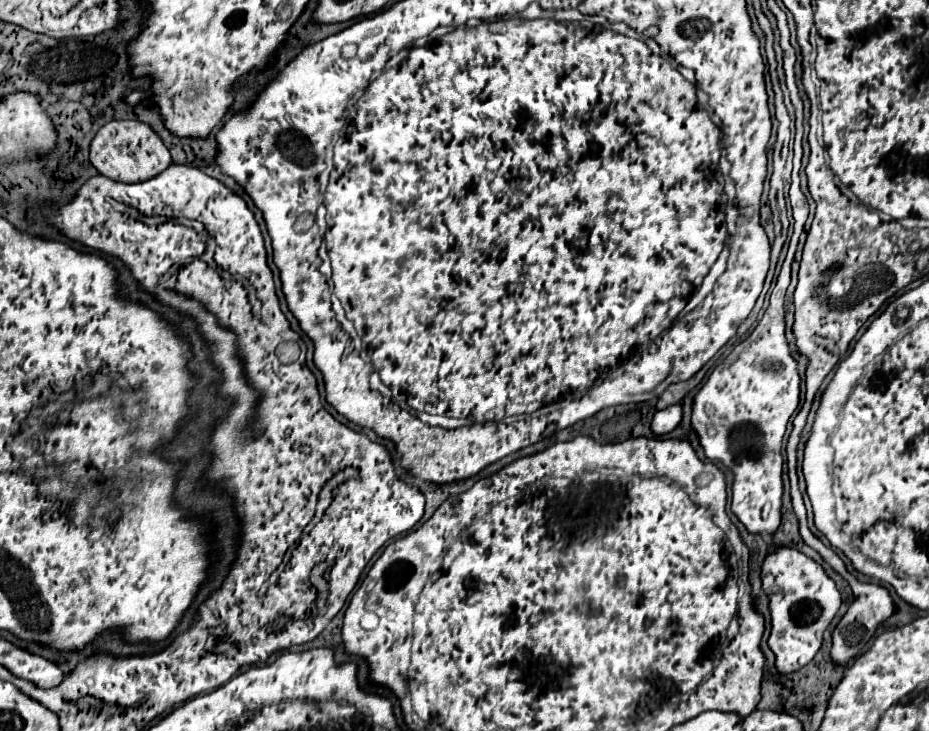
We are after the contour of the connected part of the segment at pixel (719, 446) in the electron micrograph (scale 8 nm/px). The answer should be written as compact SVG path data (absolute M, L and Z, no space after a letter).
M793 234L785 264L771 292L771 302L761 322L747 340L711 372L705 386L693 402L691 424L699 434L707 458L719 458L733 470L733 504L731 510L753 534L772 535L781 524L781 440L791 414L799 404L797 362L789 354L783 322L783 298L791 278L791 262L799 236Z

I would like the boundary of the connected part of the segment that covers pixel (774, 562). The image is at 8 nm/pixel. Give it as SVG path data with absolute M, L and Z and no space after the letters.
M783 548L767 556L763 570L763 592L769 596L771 606L771 636L769 646L775 652L775 666L781 674L797 672L807 666L823 644L823 632L831 624L833 616L841 606L841 594L835 582L825 574L825 570L799 550Z

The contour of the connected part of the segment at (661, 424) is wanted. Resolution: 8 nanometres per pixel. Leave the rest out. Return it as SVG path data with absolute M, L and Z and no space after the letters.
M675 404L675 406L669 406L665 410L659 410L655 416L653 416L653 422L651 422L651 428L655 434L669 434L683 418L683 408L681 404Z

